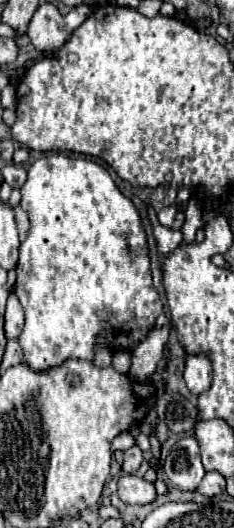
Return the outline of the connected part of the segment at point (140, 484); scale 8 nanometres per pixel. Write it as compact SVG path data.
M124 475L118 481L118 497L128 505L148 505L158 497L154 483L136 475Z

